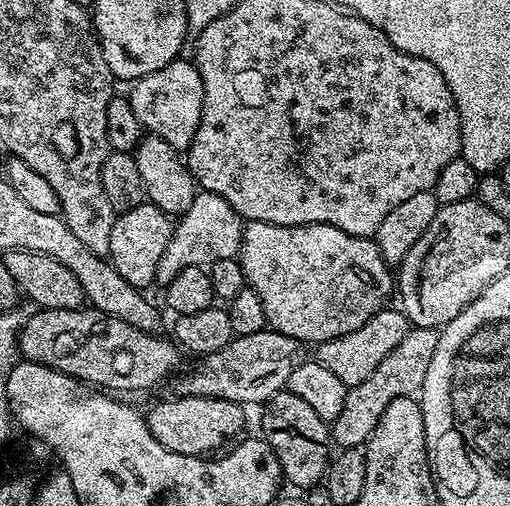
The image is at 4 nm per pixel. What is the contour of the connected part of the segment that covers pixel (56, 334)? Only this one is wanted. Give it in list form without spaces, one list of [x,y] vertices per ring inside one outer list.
[[[39,309],[26,321],[24,327],[22,324],[17,335],[17,349],[24,360],[53,367],[80,382],[93,383],[95,385],[92,386],[114,392],[139,391],[157,384],[169,373],[174,374],[178,370],[178,346],[172,340],[161,338],[156,334],[145,333],[116,316],[105,315],[99,309]]]

